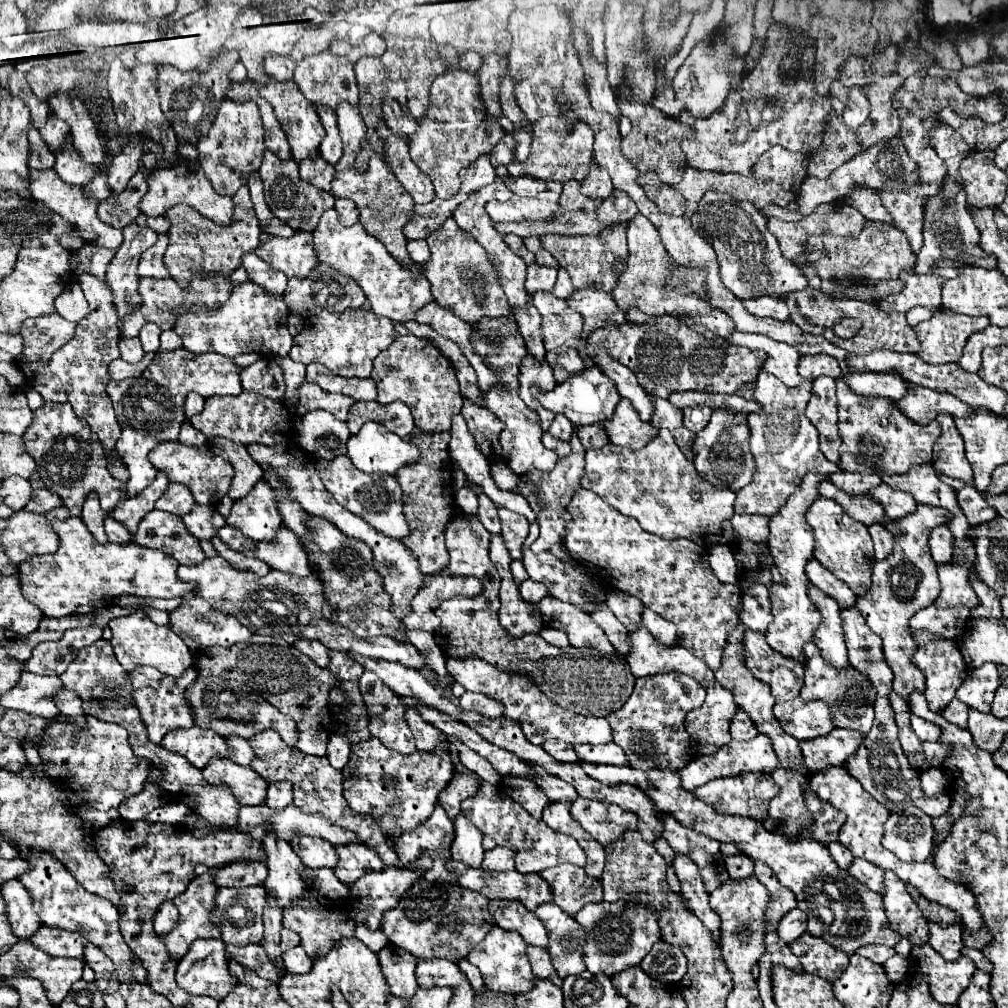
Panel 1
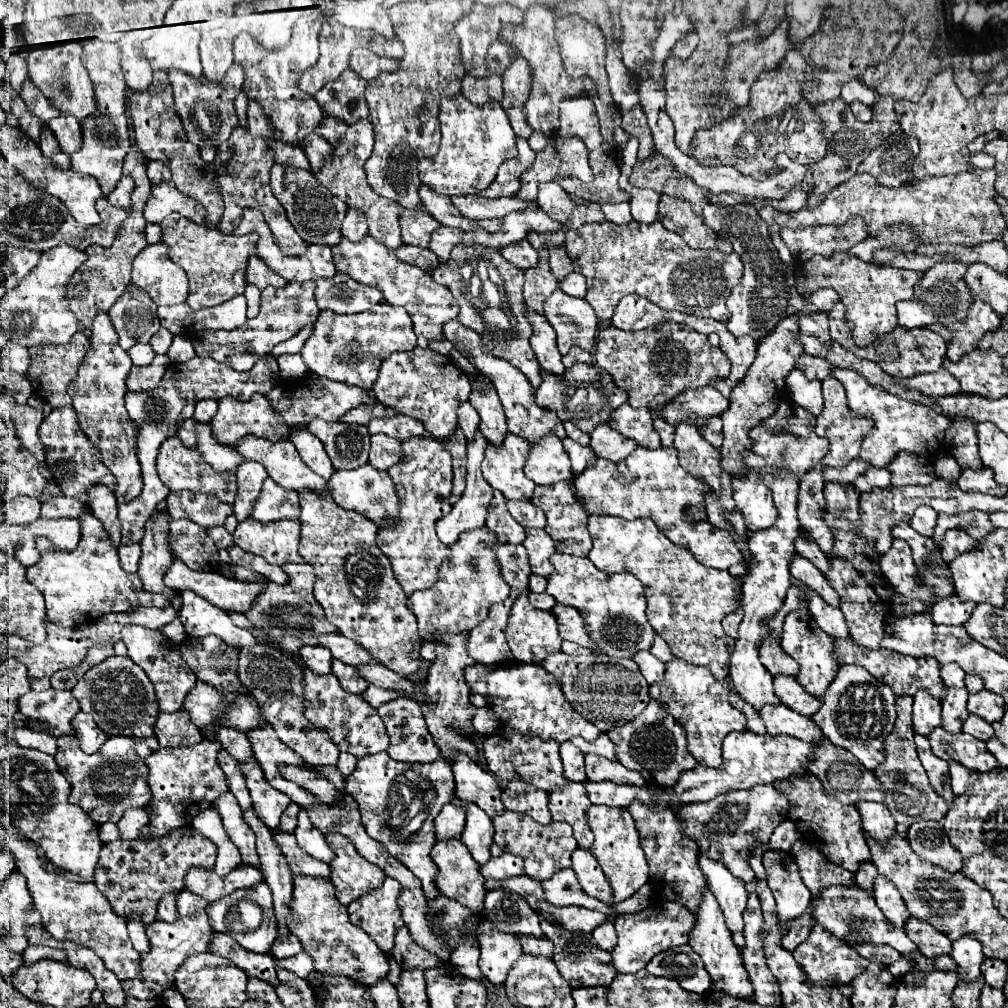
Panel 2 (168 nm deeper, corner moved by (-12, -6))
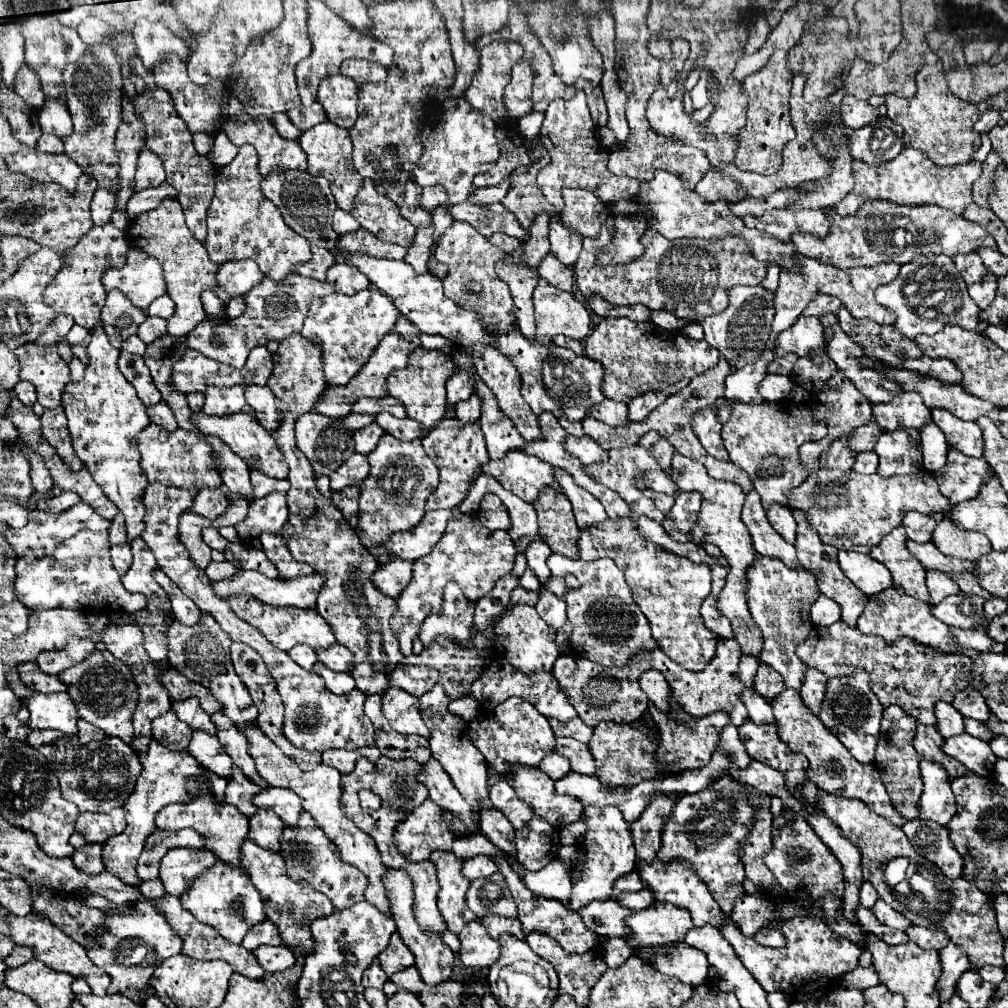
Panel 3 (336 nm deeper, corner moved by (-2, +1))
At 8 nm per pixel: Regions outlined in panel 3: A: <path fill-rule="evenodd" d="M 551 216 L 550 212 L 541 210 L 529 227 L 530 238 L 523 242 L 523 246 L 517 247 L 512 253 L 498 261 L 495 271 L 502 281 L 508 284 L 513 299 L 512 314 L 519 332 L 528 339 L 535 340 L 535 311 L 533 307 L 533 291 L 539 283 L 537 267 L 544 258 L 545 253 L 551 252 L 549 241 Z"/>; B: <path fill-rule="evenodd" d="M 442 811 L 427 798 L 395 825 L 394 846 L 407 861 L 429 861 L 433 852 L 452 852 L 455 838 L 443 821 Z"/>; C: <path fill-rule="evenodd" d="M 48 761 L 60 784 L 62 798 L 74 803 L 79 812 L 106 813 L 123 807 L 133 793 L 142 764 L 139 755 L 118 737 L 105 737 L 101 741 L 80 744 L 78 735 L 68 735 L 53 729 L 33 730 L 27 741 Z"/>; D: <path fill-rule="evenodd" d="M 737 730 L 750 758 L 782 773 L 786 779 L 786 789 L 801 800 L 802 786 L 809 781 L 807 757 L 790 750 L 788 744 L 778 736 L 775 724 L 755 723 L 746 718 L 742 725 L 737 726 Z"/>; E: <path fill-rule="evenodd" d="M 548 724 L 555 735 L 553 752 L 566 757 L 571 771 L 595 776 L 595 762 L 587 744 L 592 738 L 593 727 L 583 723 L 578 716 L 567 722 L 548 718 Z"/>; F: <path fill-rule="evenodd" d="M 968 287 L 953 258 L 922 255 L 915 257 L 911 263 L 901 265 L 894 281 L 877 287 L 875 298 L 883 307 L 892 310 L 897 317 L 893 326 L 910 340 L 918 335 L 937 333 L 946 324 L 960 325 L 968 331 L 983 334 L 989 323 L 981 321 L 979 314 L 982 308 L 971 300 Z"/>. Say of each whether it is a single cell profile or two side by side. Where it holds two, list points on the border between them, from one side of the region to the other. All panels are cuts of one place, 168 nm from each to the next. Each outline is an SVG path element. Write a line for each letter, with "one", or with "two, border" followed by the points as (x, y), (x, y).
A: two, border (523, 246), (524, 251), (521, 258), (536, 270)
B: one
C: one
D: one
E: two, border (555, 737), (571, 736), (586, 743)
F: one

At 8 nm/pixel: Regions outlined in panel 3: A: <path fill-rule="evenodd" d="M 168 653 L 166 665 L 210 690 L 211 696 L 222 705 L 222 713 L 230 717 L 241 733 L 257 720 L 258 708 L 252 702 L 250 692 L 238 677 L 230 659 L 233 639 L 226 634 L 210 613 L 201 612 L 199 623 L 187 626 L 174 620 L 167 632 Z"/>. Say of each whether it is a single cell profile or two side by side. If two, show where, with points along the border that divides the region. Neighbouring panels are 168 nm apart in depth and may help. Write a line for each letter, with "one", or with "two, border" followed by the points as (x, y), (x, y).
A: one

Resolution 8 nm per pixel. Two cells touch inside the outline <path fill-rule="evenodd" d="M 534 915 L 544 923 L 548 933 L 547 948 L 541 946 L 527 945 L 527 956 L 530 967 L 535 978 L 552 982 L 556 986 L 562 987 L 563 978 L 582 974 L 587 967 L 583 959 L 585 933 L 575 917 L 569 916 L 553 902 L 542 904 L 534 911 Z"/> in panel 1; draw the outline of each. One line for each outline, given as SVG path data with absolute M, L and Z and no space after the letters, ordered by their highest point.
M553 902L539 906L534 915L547 930L547 949L559 978L577 976L587 970L583 959L585 933L575 917L566 914Z
M527 945L527 956L535 978L541 978L562 987L563 979L559 978L556 969L552 966L547 948Z

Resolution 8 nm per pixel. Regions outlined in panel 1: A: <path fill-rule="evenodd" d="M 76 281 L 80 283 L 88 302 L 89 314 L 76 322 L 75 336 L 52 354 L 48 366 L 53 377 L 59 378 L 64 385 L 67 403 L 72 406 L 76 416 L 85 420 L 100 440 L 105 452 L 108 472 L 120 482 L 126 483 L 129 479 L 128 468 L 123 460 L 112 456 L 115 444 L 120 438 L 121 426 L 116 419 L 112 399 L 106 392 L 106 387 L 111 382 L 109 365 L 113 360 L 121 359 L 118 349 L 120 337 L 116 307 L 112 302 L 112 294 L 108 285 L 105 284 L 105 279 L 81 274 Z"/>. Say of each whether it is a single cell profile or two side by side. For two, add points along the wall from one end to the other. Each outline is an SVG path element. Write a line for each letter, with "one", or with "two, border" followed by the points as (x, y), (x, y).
A: one

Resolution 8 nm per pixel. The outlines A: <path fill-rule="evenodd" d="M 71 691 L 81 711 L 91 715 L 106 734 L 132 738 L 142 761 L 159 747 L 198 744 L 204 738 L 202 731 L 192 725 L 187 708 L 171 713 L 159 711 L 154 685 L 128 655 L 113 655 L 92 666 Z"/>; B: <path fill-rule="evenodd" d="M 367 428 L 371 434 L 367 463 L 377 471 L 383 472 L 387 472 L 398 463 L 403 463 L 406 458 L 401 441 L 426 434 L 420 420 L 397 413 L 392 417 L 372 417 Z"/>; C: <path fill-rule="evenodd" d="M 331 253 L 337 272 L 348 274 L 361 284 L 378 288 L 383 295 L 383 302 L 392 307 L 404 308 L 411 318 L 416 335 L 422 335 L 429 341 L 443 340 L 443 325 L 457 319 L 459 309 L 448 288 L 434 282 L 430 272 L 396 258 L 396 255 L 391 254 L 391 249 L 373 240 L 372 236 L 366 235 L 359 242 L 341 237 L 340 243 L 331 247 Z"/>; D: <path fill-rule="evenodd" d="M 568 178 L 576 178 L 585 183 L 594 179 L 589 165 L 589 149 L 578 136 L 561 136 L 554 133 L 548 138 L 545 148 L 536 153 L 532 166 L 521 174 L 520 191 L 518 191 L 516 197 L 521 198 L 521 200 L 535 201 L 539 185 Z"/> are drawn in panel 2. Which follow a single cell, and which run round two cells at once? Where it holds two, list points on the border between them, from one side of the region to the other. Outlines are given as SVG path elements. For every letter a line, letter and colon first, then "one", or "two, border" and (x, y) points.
A: two, border (159, 711), (154, 725), (155, 738), (159, 746)
B: two, border (371, 435), (380, 432), (401, 440)
C: one
D: one

